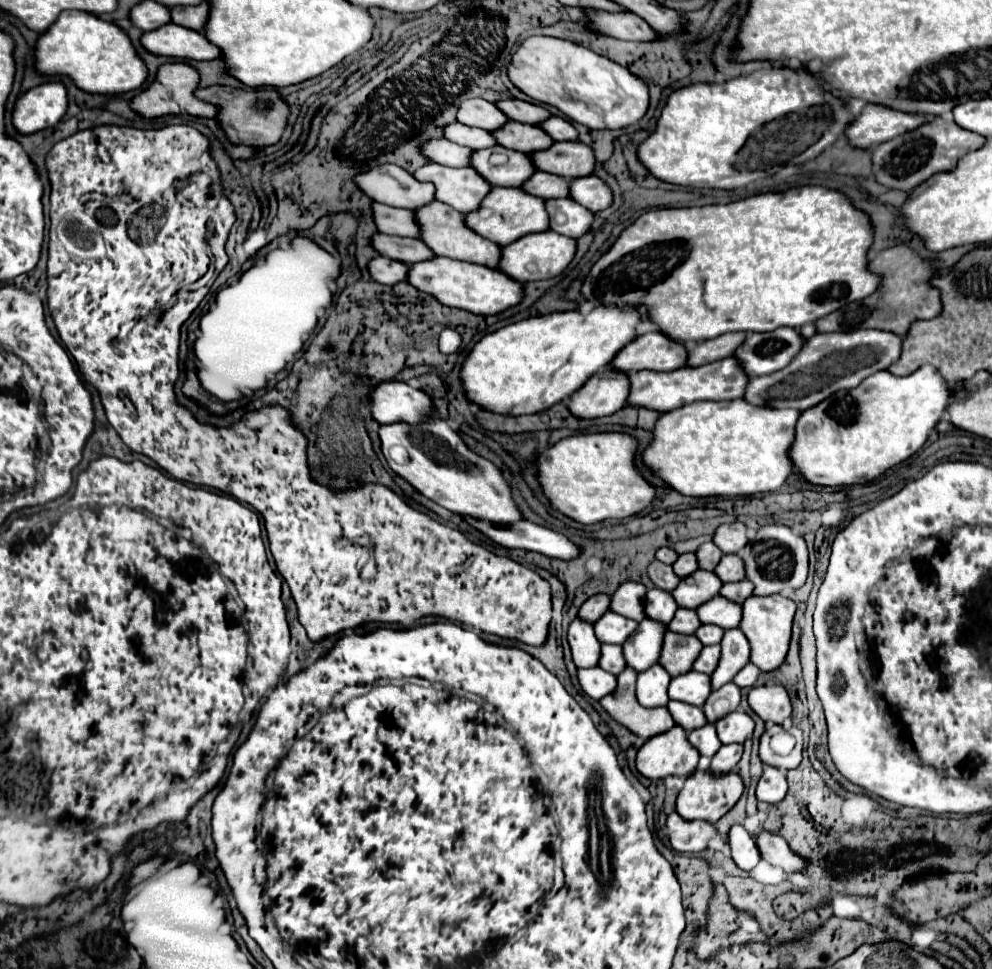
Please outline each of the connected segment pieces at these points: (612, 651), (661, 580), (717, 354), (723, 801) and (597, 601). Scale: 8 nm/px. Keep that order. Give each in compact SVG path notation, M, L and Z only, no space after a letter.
M603 645L601 647L601 659L599 659L599 667L603 667L605 671L619 675L625 669L625 657L623 657L623 647L621 645Z
M653 561L649 565L649 577L653 579L655 587L661 587L665 591L673 591L679 585L679 581L681 581L681 577L673 571L673 567L665 565L661 561Z
M737 331L737 333L725 333L719 335L715 339L707 339L707 341L695 341L687 345L689 351L689 363L687 365L705 365L705 363L713 363L717 359L725 359L731 357L737 347L745 341L747 333Z
M695 769L689 779L685 779L685 785L677 797L677 813L683 815L683 819L705 819L709 823L715 823L719 817L723 817L743 795L745 785L741 775L737 773L709 773L709 769Z
M597 593L593 597L589 597L581 609L579 609L579 617L585 619L585 621L591 621L595 623L601 615L605 615L609 611L609 601L611 601L611 595L607 593Z

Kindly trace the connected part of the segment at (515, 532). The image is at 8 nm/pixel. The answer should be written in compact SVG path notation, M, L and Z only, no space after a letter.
M465 517L473 527L477 527L481 533L491 537L495 543L509 547L509 549L527 549L537 551L547 557L555 559L575 559L583 551L577 543L573 543L569 537L565 537L559 531L547 529L543 525L525 521L525 523L513 523L509 527L499 527L485 521L475 521L473 517Z

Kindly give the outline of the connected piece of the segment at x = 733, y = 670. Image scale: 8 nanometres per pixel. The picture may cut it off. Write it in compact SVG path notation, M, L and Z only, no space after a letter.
M727 629L721 641L721 647L723 647L721 661L715 673L711 675L713 689L719 689L725 683L733 681L733 677L749 663L751 647L749 647L747 637L741 633L741 629Z

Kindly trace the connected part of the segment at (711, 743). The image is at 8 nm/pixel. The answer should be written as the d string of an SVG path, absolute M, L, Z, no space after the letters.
M707 723L705 727L689 731L687 737L693 743L693 747L697 747L697 751L701 755L705 755L705 757L713 757L721 747L721 741L719 741L719 737L715 733L715 725L713 723Z

